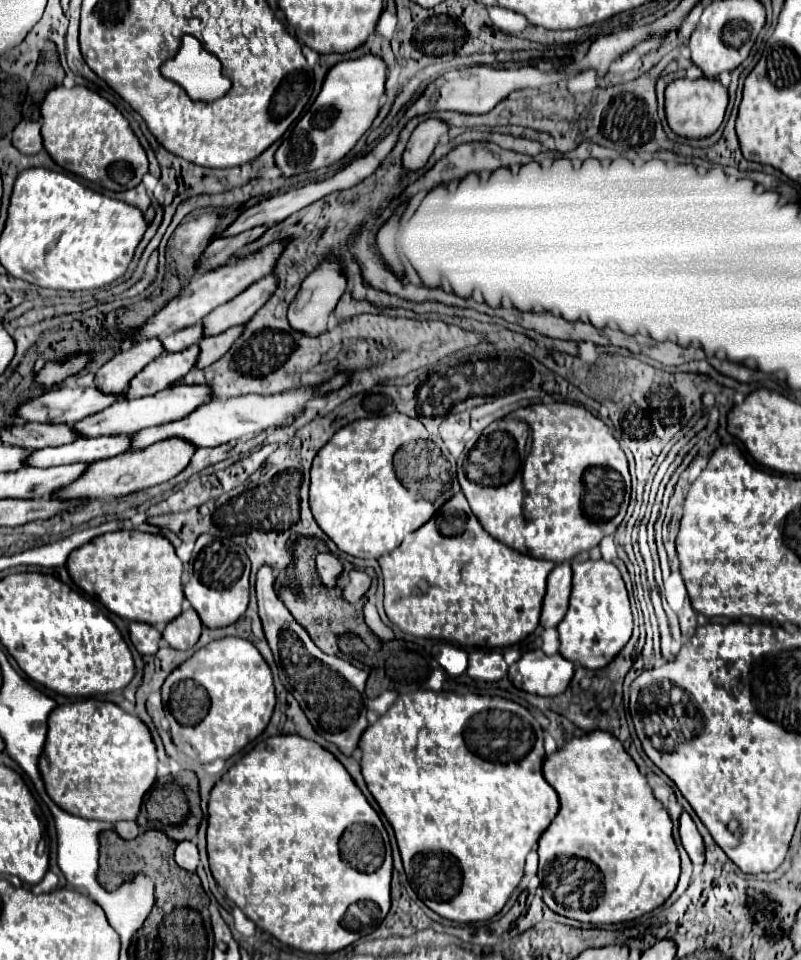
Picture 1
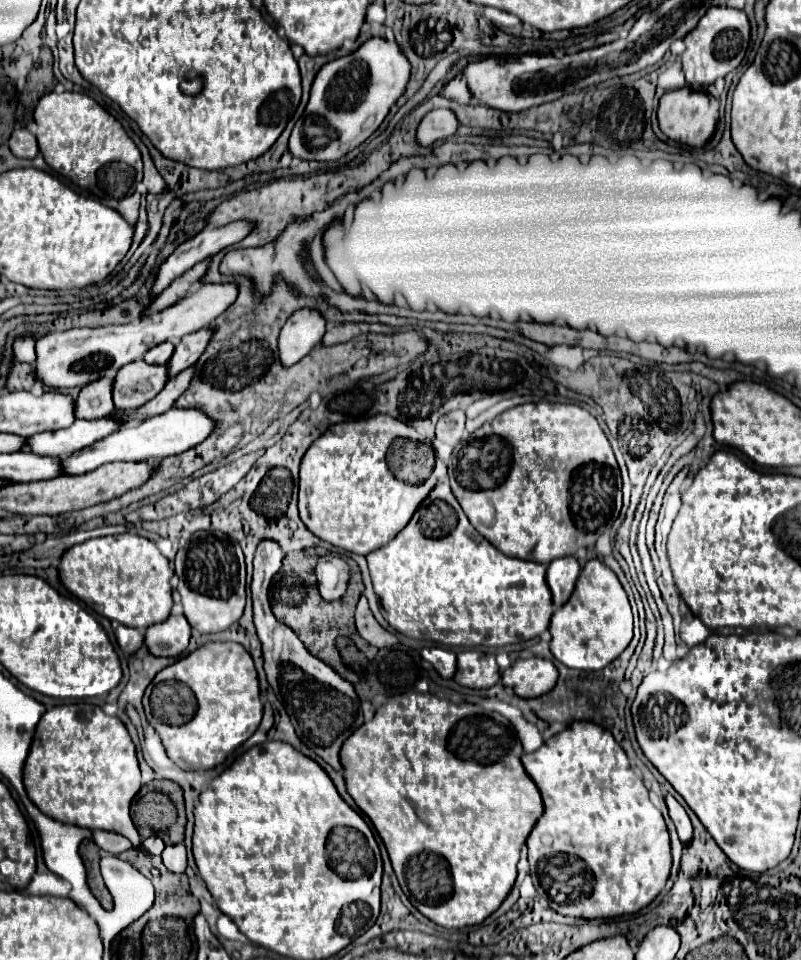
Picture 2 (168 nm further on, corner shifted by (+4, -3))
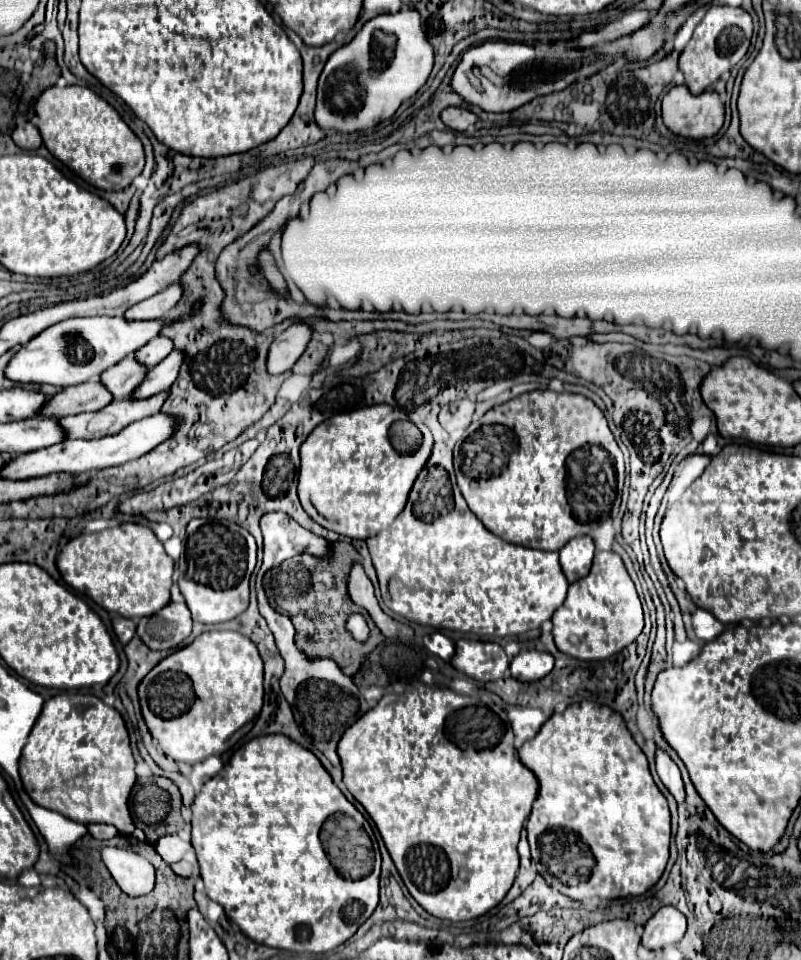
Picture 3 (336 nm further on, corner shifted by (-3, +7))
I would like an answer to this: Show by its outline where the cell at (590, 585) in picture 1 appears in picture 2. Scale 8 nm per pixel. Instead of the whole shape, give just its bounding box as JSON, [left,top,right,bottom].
[550,560,632,670]

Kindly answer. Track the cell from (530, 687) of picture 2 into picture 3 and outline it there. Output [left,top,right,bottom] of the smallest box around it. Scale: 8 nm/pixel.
[511,650,555,682]

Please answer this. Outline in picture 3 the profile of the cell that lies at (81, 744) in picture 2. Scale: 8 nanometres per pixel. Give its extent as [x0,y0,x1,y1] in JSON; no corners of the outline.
[19,694,137,834]

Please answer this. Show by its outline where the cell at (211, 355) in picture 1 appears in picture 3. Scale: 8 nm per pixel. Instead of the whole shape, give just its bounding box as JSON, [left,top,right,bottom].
[59,390,169,438]

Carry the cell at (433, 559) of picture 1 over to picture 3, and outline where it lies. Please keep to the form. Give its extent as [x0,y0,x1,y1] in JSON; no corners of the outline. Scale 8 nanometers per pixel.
[367,440,569,636]

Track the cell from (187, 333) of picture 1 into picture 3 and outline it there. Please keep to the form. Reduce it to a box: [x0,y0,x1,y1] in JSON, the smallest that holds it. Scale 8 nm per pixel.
[135,334,173,368]

